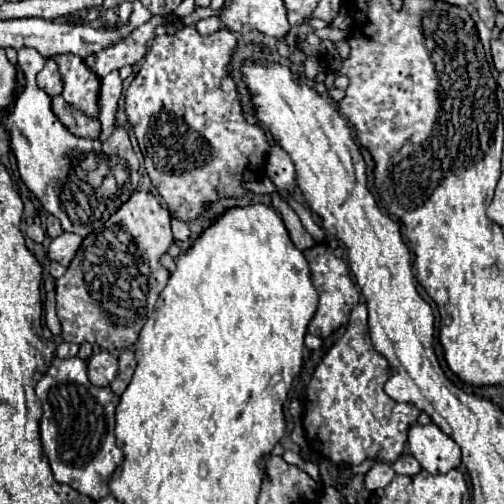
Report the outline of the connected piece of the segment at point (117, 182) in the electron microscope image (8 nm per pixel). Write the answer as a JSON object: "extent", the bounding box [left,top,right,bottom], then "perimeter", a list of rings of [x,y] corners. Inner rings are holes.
{"extent":[6,48,140,238],"perimeter":[[[22,48],[18,52],[18,68],[26,76],[26,86],[6,116],[10,146],[18,160],[22,182],[40,200],[42,208],[60,220],[64,232],[86,238],[104,224],[102,214],[106,208],[108,214],[112,208],[116,212],[116,208],[136,190],[140,180],[138,158],[132,150],[128,132],[122,126],[104,142],[78,138],[62,126],[50,108],[50,96],[36,86],[36,74],[44,64],[46,58],[34,48]],[[110,172],[116,172],[116,176],[108,176]]]}

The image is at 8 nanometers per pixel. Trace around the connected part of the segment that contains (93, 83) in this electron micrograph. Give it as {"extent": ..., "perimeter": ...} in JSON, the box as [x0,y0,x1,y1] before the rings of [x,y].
{"extent":[54,54,100,118],"perimeter":[[[58,54],[54,56],[54,62],[58,64],[64,82],[64,90],[60,96],[74,108],[82,110],[82,114],[86,114],[88,118],[98,118],[100,78],[78,56]]]}

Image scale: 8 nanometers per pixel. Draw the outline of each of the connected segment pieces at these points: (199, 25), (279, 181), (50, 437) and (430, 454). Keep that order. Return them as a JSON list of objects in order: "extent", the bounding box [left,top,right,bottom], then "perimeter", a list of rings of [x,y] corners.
[{"extent":[196,16,220,36],"perimeter":[[[210,16],[210,18],[204,18],[204,20],[198,20],[196,22],[196,30],[202,34],[202,36],[208,36],[212,32],[216,32],[220,28],[220,18],[218,16]]]},{"extent":[266,146,296,194],"perimeter":[[[274,146],[270,156],[268,156],[268,168],[266,168],[266,174],[268,178],[274,182],[274,186],[282,192],[288,192],[292,194],[294,188],[296,188],[296,180],[294,180],[294,164],[290,160],[290,156]]]},{"extent":[36,358,124,500],"perimeter":[[[54,358],[46,376],[36,384],[36,396],[40,398],[44,408],[44,414],[40,420],[40,436],[42,436],[42,446],[48,456],[54,478],[62,484],[72,486],[80,494],[90,496],[92,500],[106,498],[110,494],[108,478],[124,462],[124,454],[114,442],[116,406],[120,398],[110,388],[92,386],[86,376],[86,362],[80,358],[66,358],[66,360]]]},{"extent":[408,424,460,474],"perimeter":[[[414,424],[408,432],[408,448],[430,474],[446,474],[460,466],[460,448],[436,424]]]}]

